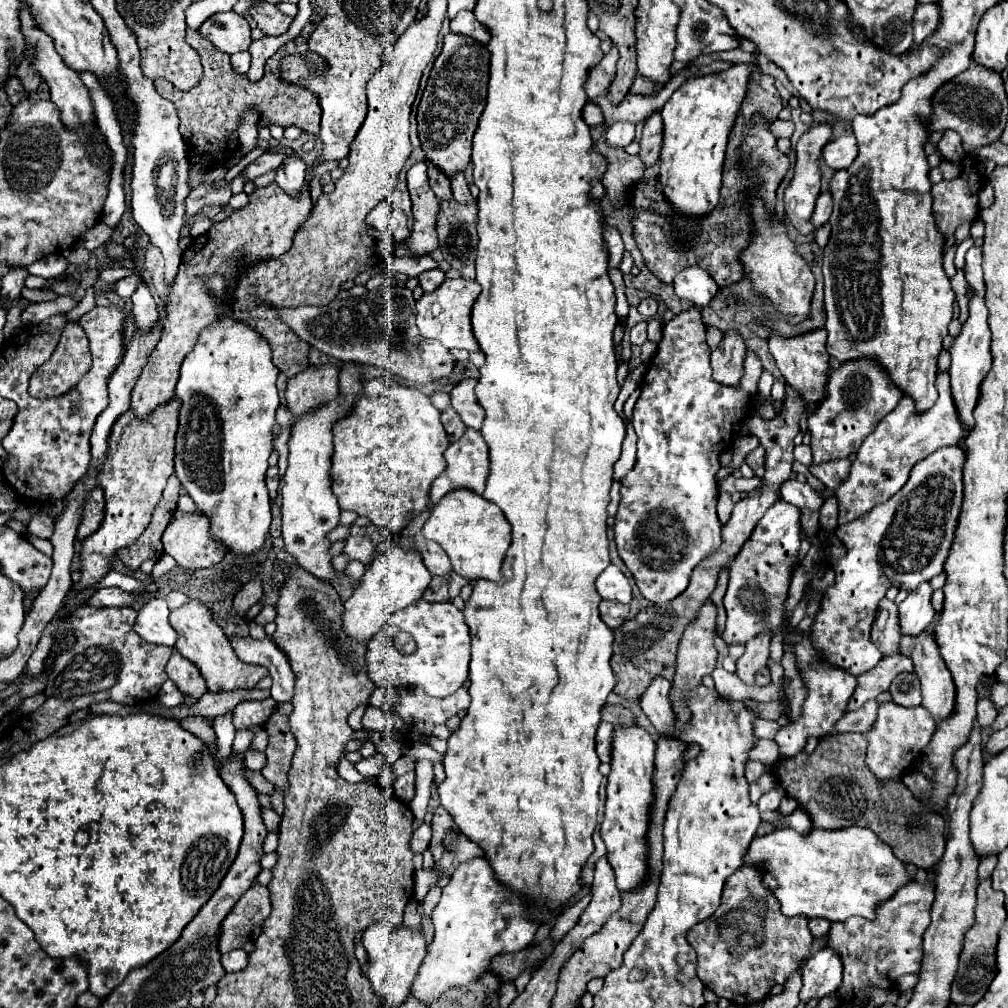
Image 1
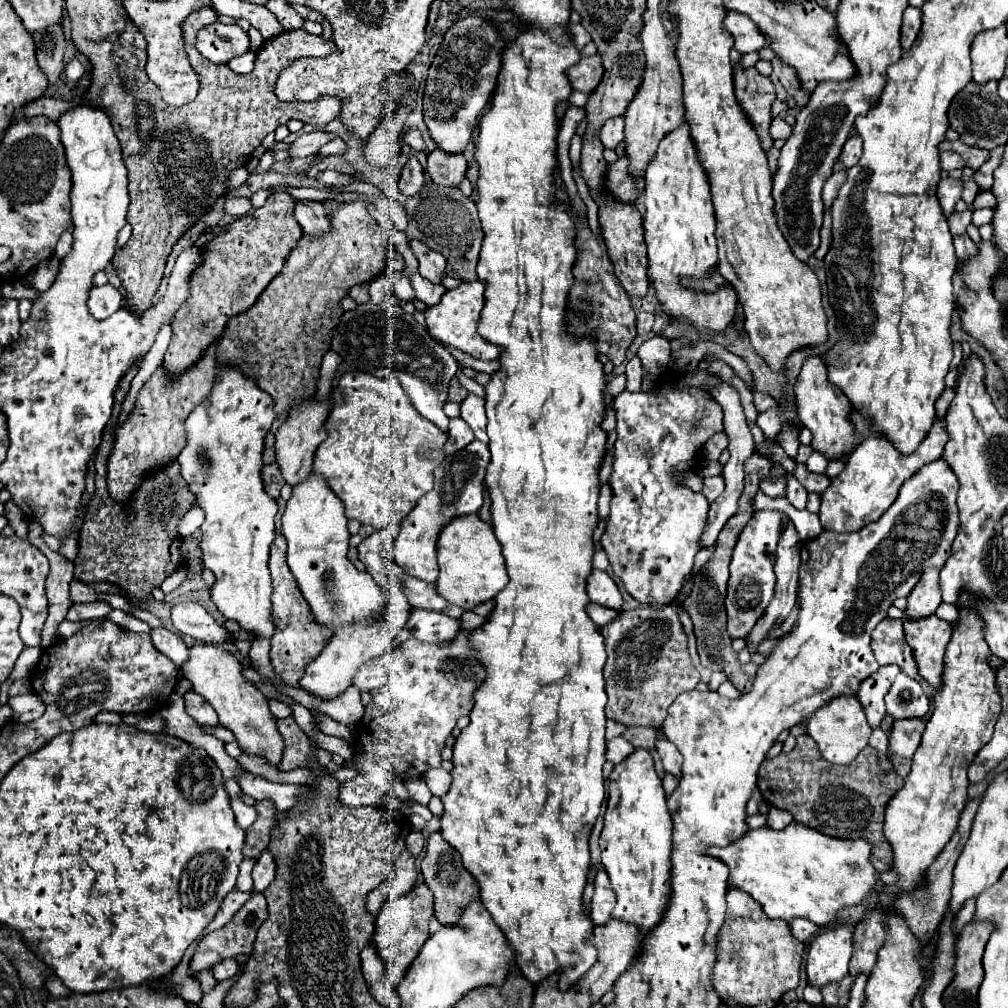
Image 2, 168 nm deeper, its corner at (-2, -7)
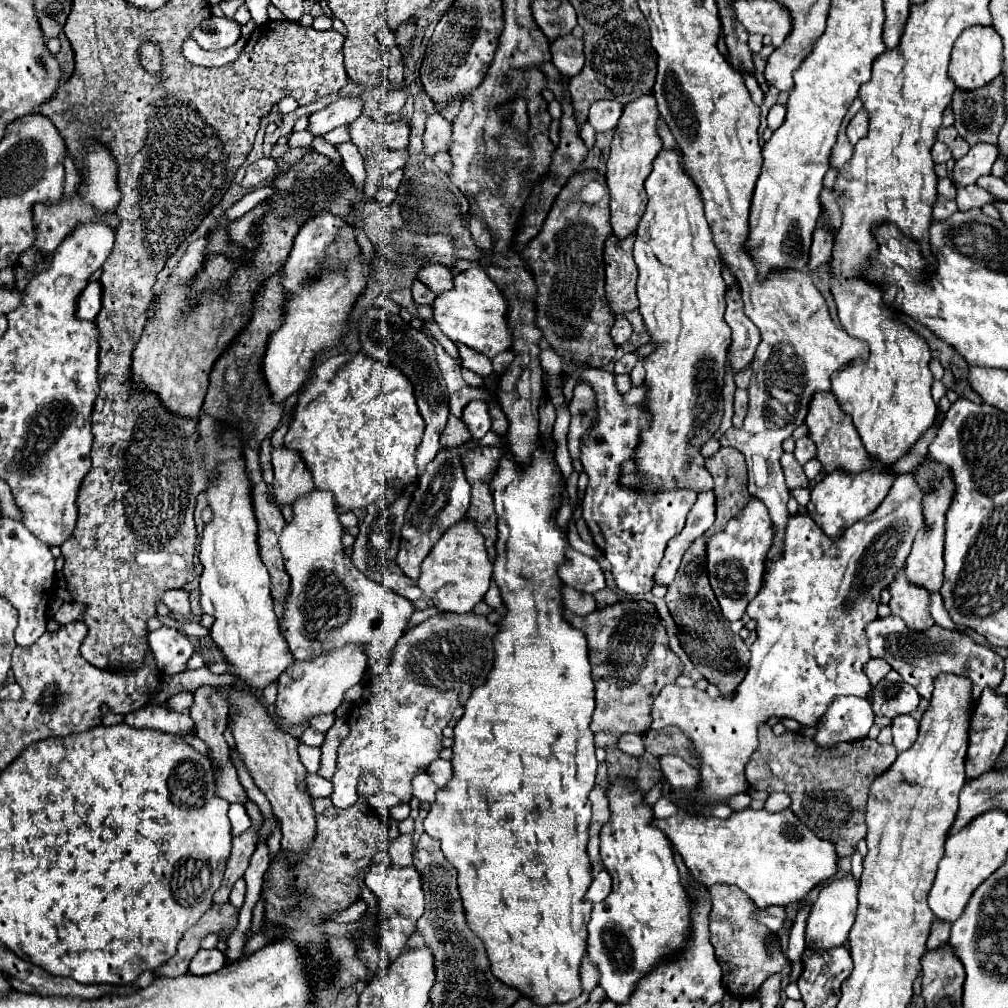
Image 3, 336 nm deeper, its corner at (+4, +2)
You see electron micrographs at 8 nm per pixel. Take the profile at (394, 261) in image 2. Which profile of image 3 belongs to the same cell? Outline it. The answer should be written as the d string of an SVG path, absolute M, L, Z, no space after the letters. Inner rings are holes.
M413 280L411 292L413 292L413 302L415 302L415 304L431 306L431 302L435 300L435 294L433 294L431 290L427 290L427 286L423 286L419 280Z

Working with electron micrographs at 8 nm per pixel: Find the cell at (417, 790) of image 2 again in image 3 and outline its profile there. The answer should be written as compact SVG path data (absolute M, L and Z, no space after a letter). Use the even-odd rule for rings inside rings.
M421 772L413 778L413 794L421 802L433 804L435 802L435 792L437 792L437 786L435 786L435 782L431 782L431 778L425 772Z

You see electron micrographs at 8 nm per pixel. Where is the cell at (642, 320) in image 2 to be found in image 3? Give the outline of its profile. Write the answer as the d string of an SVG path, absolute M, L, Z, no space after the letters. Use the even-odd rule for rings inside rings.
M617 316L617 318L615 318L615 324L613 324L613 328L611 328L611 338L615 340L615 344L623 346L623 344L629 340L631 332L633 332L633 328L631 328L629 320L627 320L625 316Z

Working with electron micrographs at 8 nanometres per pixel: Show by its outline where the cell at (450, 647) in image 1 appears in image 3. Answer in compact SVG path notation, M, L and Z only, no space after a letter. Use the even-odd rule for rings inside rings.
M313 490L293 504L293 512L293 522L283 528L279 538L285 568L291 578L285 612L279 620L289 652L295 660L309 660L347 642L355 642L365 646L367 666L371 668L381 656L395 648L413 614L413 606L407 598L367 580L363 574L349 574L349 570L345 570L345 566L353 566L353 562L345 556L341 544L343 526L339 524L337 504L331 492Z

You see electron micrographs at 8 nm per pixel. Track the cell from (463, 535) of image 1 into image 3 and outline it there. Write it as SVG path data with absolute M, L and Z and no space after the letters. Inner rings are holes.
M461 520L455 526L451 526L451 530L443 534L443 538L439 538L431 554L423 560L417 586L427 598L433 600L435 608L443 612L463 614L463 612L471 612L475 604L483 600L489 588L491 574L493 574L493 564L487 556L485 538L481 536L479 528L473 522Z

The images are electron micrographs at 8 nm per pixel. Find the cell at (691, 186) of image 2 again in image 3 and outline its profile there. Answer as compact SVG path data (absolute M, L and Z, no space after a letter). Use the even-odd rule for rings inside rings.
M661 150L657 154L657 158L653 160L653 170L649 174L649 178L645 180L645 190L647 190L647 210L639 222L639 230L637 230L637 238L635 238L635 248L633 248L633 256L635 256L635 264L639 270L639 278L637 278L637 296L639 296L639 312L643 316L647 334L651 336L651 344L655 344L655 350L645 356L643 366L645 366L645 378L643 378L643 386L645 386L645 400L643 400L643 410L647 410L647 414L651 414L651 426L647 430L643 430L641 434L641 442L635 448L633 454L633 462L637 466L637 476L641 478L641 484L635 484L633 490L635 492L663 492L663 490L671 490L671 488L689 488L695 490L697 494L703 490L711 490L713 488L713 478L705 468L705 458L701 454L701 446L719 430L721 426L721 418L723 418L723 376L725 376L725 358L727 358L727 348L731 344L731 330L723 320L723 312L725 312L725 288L727 284L721 278L721 256L719 250L713 244L711 238L711 230L709 224L705 220L703 214L703 200L701 194L695 186L695 182L681 170L679 166L679 154L673 150Z

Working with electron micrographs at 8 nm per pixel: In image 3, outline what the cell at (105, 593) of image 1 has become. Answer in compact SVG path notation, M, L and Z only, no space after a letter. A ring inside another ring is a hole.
M65 602L57 614L53 614L53 620L57 620L61 626L69 624L69 622L75 622L75 620L81 620L81 614L83 614L85 606L83 604L75 604L75 602Z

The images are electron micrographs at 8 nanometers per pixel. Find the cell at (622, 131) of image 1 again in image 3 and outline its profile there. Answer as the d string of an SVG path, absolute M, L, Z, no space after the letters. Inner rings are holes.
M599 100L589 108L589 122L597 132L609 132L617 126L623 112L623 104L615 100Z

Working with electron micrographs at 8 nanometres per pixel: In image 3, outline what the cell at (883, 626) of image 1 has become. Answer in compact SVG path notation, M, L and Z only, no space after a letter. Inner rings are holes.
M893 614L887 618L877 618L867 624L869 650L873 658L883 658L891 664L893 670L901 674L905 682L915 686L917 694L925 700L931 698L933 680L939 674L959 674L963 678L971 678L971 696L977 700L985 686L997 688L1005 676L1005 660L995 654L991 648L977 644L963 630L947 630L939 624L933 624L923 634L915 634L915 630L907 630L907 624Z

